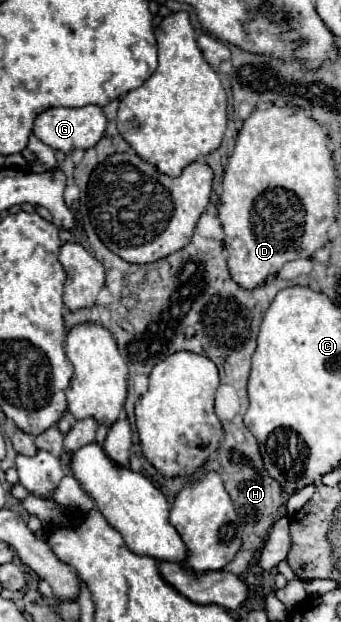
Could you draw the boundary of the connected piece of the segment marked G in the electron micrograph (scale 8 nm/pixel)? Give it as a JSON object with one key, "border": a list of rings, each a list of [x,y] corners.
{"border":[[[83,106],[83,108],[49,108],[45,112],[41,112],[35,118],[33,124],[33,134],[47,146],[51,146],[53,150],[61,150],[61,152],[71,152],[71,150],[87,150],[93,148],[103,132],[105,132],[107,120],[103,116],[103,110],[99,106]]]}

